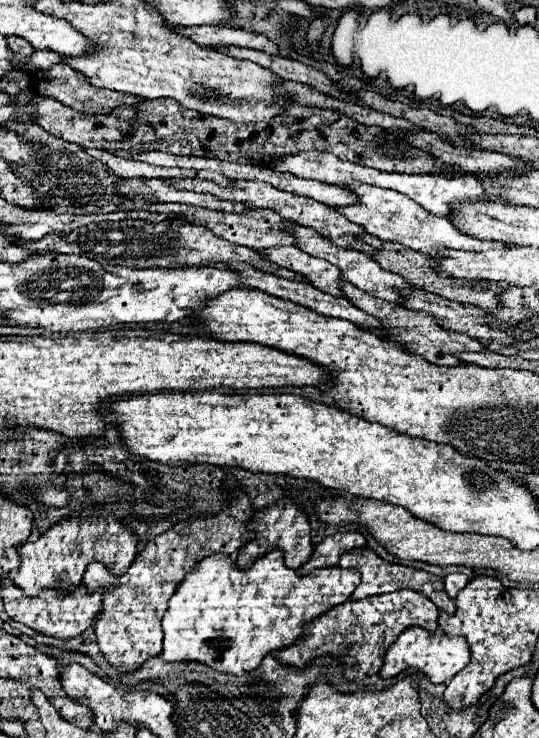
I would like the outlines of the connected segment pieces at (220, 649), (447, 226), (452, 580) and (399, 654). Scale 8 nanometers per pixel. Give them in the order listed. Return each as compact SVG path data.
M278 548L268 550L264 556L256 558L248 570L240 570L236 560L228 554L212 554L194 564L194 568L184 576L174 598L168 600L168 610L162 618L164 630L164 650L166 662L174 660L200 660L214 670L228 674L244 674L254 670L268 652L286 648L298 640L302 634L302 622L312 620L330 608L346 602L360 582L360 570L354 568L316 568L306 576L298 576L296 570L284 564L284 554Z
M350 182L348 186L354 194L358 194L358 204L354 206L346 206L346 208L338 208L350 222L360 224L362 228L366 228L368 234L380 238L380 240L390 240L390 242L400 242L412 250L418 250L422 254L428 256L436 256L442 248L444 250L472 250L472 252L484 252L490 248L502 248L506 244L502 242L494 242L494 240L478 240L474 236L468 236L464 232L460 232L450 220L446 218L438 218L434 214L430 214L428 210L424 210L420 204L416 204L414 200L390 192L390 190L382 190L382 188L374 188L374 186L362 186L360 182Z
M454 572L454 574L448 574L444 578L444 584L446 584L446 592L450 598L456 598L456 594L468 584L468 576L466 574L460 574L460 572Z
M410 626L402 634L398 634L396 640L390 644L390 648L384 656L384 666L380 670L380 676L392 678L392 676L400 674L404 668L416 666L434 684L440 684L440 682L450 682L450 678L454 674L458 674L468 662L470 662L470 650L468 650L464 636L448 636L442 628L438 628L436 632L430 632L420 626Z

